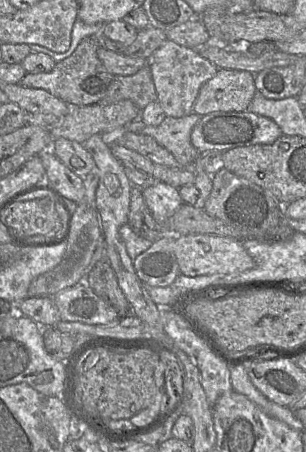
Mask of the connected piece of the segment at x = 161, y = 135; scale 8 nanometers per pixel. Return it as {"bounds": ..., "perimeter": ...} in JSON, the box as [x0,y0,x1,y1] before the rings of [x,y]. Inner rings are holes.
{"bounds":[127,113,201,168],"perimeter":[[[195,113],[180,118],[166,116],[158,126],[145,125],[138,118],[127,126],[127,131],[152,137],[175,157],[181,168],[193,168],[201,154],[191,143],[191,133],[200,118]]]}

